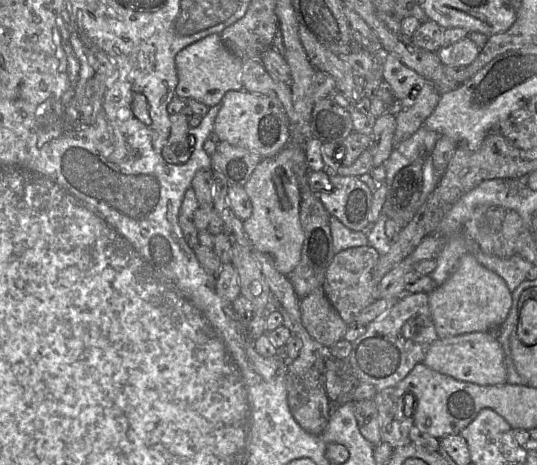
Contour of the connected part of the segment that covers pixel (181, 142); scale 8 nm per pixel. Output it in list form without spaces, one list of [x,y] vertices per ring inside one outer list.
[[[181,113],[170,115],[170,135],[162,150],[162,155],[168,163],[184,164],[192,155],[194,138],[189,135],[188,119]]]

